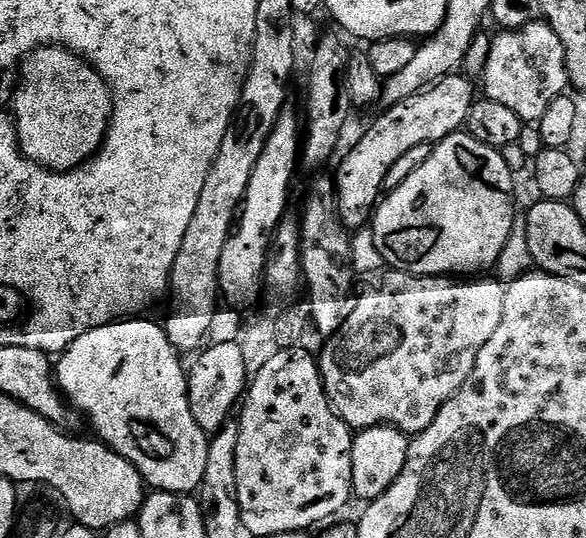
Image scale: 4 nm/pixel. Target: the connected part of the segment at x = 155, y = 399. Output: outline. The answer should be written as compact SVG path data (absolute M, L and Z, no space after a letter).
M130 317L83 333L83 337L62 351L56 360L55 382L69 406L93 426L92 434L112 451L131 461L153 491L187 495L196 492L203 481L210 436L191 413L189 376L182 366L182 356L171 345L164 326L145 318Z

